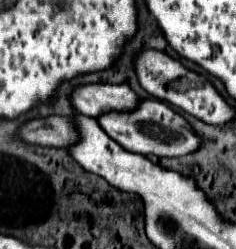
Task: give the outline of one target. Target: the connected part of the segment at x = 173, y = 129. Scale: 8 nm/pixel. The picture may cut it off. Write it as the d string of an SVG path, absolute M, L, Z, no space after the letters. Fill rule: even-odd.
M144 99L140 101L140 107L132 113L108 113L98 119L100 127L126 151L140 153L140 155L156 155L156 157L184 157L188 153L194 153L200 149L200 137L192 129L192 125L176 113L170 105L156 101L156 99Z

